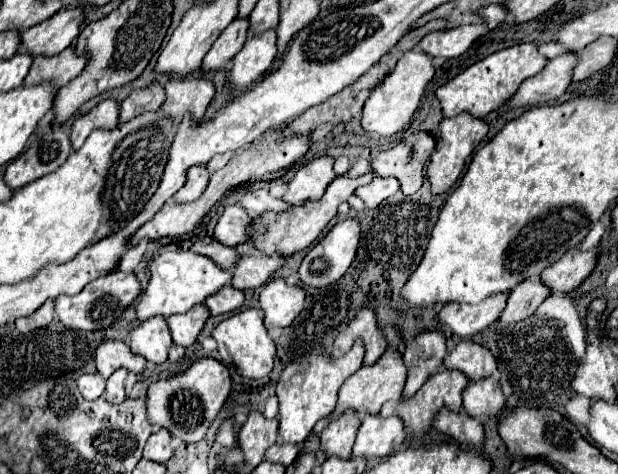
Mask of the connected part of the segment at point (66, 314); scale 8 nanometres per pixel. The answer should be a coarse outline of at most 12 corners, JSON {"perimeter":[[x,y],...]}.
{"perimeter":[[111,270],[55,312],[71,330],[113,326],[141,294],[133,272]]}

